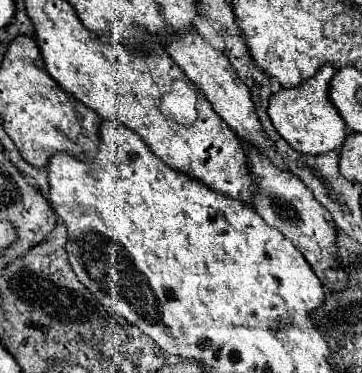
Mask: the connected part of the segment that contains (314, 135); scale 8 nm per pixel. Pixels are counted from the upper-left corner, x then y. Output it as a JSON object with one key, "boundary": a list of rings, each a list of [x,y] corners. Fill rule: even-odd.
{"boundary":[[[326,64],[310,80],[302,82],[296,88],[282,88],[278,94],[274,94],[270,98],[268,116],[270,116],[276,132],[300,154],[322,156],[334,148],[342,148],[342,144],[346,140],[346,124],[328,98],[328,82],[334,76],[334,72],[336,70]]]}

